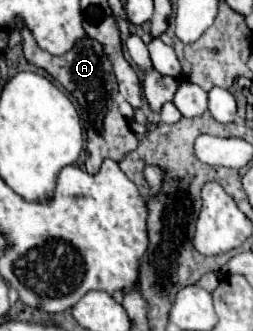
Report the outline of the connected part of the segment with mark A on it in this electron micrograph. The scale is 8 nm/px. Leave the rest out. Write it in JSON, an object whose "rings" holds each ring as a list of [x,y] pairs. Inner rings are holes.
{"rings":[[[28,28],[22,30],[22,46],[24,46],[24,56],[30,64],[44,68],[52,78],[56,78],[64,88],[72,86],[70,92],[76,98],[76,102],[82,108],[82,120],[84,120],[84,128],[86,128],[86,170],[90,174],[94,174],[102,160],[112,158],[116,162],[120,162],[128,152],[132,152],[138,146],[138,138],[136,134],[130,130],[128,120],[120,114],[116,100],[112,98],[112,90],[114,90],[114,70],[112,64],[102,48],[102,44],[98,44],[92,38],[86,38],[82,42],[78,42],[68,54],[52,58],[46,56],[46,50],[38,48],[32,32]]]}

